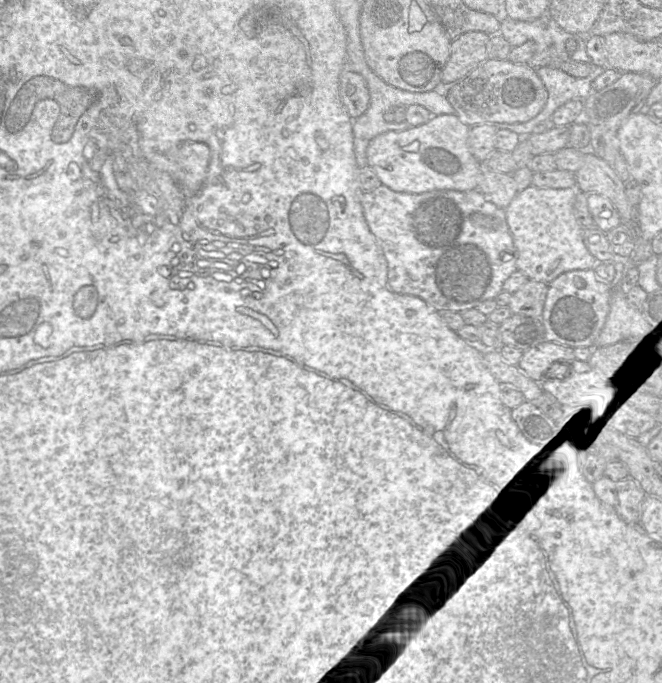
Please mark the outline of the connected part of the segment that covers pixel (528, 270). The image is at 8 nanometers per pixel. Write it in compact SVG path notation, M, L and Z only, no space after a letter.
M528 186L518 192L511 203L506 207L507 224L517 250L517 270L524 273L529 280L549 284L562 273L572 270L594 269L598 261L588 251L583 241L583 229L574 213L576 194L582 192L578 187L551 189Z

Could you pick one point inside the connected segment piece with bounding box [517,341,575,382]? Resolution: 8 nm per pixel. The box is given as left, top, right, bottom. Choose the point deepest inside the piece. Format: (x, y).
(535, 361)

